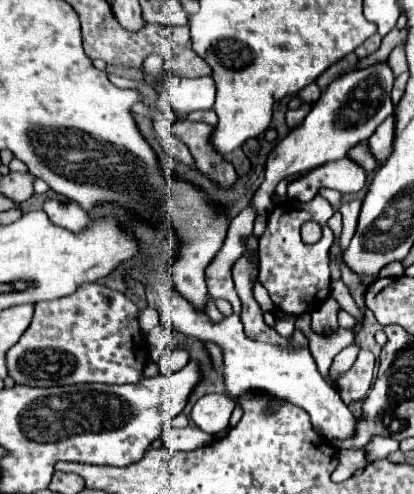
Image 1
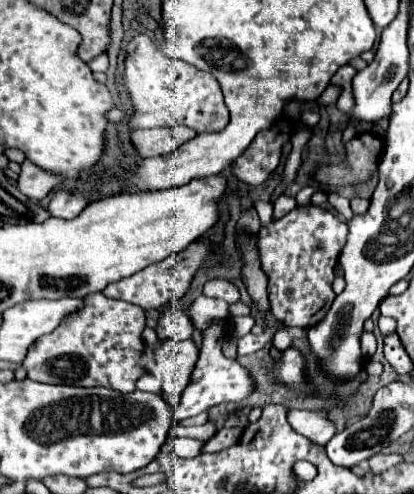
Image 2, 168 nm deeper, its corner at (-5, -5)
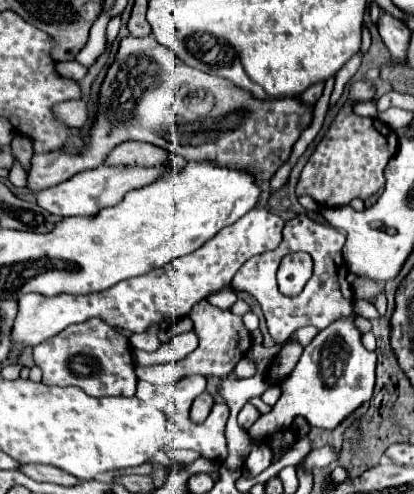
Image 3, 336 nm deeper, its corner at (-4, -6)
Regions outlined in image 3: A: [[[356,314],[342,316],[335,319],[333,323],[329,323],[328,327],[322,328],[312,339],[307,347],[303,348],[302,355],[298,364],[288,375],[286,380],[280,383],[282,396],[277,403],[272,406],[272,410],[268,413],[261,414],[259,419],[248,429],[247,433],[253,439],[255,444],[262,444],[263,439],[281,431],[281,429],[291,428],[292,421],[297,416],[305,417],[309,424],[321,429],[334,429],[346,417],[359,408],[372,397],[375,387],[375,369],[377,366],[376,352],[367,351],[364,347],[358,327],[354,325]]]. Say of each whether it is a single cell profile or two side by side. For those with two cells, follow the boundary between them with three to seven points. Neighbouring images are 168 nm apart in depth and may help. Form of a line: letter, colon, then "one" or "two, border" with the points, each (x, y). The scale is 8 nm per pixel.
A: one

